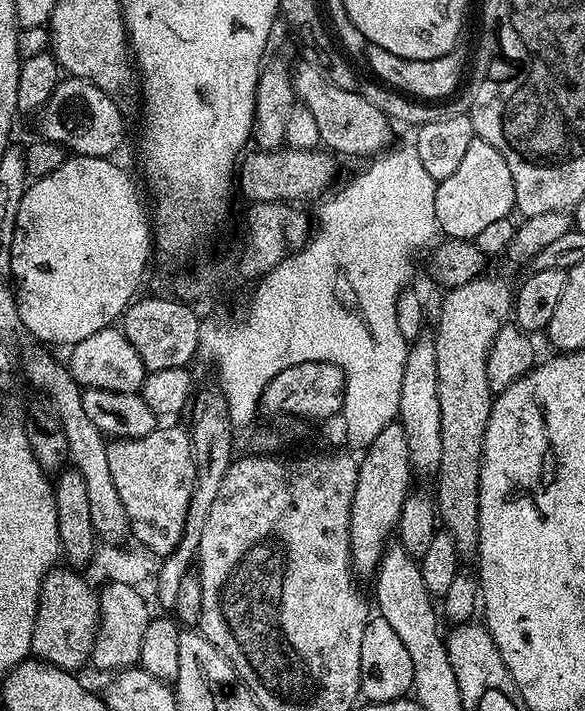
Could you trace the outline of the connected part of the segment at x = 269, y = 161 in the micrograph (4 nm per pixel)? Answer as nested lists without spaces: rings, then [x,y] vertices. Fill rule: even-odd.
[[[284,146],[279,150],[250,152],[238,164],[238,192],[239,195],[241,192],[248,202],[304,202],[300,200],[312,199],[315,201],[333,187],[332,179],[336,176],[336,164],[327,151]]]

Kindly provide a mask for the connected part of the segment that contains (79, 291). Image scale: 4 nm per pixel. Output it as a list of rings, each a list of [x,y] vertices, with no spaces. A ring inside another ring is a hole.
[[[69,155],[54,174],[32,180],[22,194],[12,239],[16,309],[23,331],[45,340],[40,341],[45,345],[71,346],[98,334],[98,330],[111,328],[137,299],[136,291],[154,253],[154,229],[131,174],[114,161],[102,156]]]

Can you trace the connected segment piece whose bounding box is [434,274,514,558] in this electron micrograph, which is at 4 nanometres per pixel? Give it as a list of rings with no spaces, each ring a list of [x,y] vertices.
[[[481,274],[470,282],[459,284],[457,288],[445,291],[444,301],[440,304],[440,317],[436,320],[434,339],[437,350],[438,405],[441,411],[441,460],[434,471],[436,492],[434,499],[439,523],[443,531],[454,538],[456,554],[460,558],[473,555],[480,539],[478,538],[478,486],[480,485],[480,459],[482,458],[482,442],[486,432],[486,422],[490,418],[490,410],[494,393],[487,384],[487,356],[510,313],[514,308],[514,292],[504,280],[496,276]]]

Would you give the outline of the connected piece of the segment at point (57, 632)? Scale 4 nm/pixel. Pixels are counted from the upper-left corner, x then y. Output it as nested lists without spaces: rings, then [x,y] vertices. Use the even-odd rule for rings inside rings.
[[[57,566],[50,569],[40,587],[31,655],[45,664],[53,664],[65,672],[75,673],[80,670],[76,668],[91,661],[96,628],[99,625],[100,598],[97,589],[92,589],[71,567]]]

